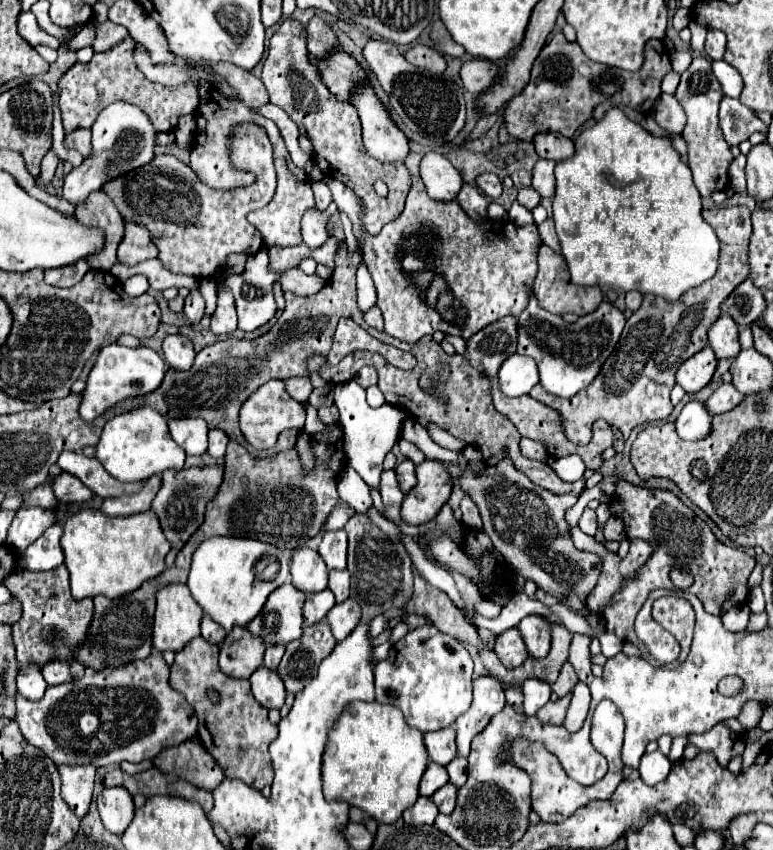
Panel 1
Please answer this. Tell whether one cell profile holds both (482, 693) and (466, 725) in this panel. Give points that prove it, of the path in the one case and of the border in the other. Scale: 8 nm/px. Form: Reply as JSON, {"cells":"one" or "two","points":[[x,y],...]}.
{"cells":"one","points":[[466,719]]}

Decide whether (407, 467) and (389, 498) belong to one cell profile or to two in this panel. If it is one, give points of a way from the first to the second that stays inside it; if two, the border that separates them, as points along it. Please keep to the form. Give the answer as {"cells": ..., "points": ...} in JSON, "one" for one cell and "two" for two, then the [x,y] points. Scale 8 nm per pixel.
{"cells":"two","points":[[394,469],[397,476],[397,481],[399,482],[399,487],[401,488],[401,491],[403,492],[404,496]]}

